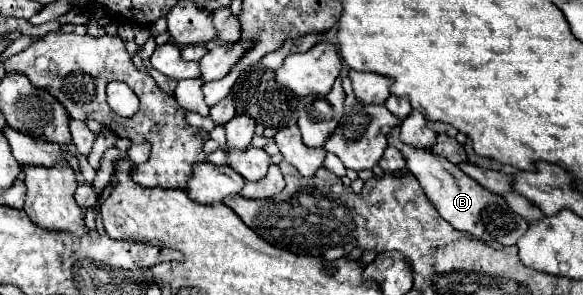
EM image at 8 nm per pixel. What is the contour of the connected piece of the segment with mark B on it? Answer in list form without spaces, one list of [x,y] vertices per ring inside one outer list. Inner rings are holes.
[[[395,128],[393,134],[389,136],[389,144],[397,146],[403,152],[403,156],[407,160],[407,170],[417,176],[425,196],[437,208],[439,216],[445,222],[449,222],[455,230],[467,232],[483,242],[499,242],[505,246],[515,246],[517,240],[527,232],[529,224],[505,204],[503,196],[497,196],[497,194],[485,190],[481,184],[477,184],[473,178],[463,174],[447,158],[435,156],[431,150],[415,150],[415,148],[403,144],[399,140],[399,128]]]

